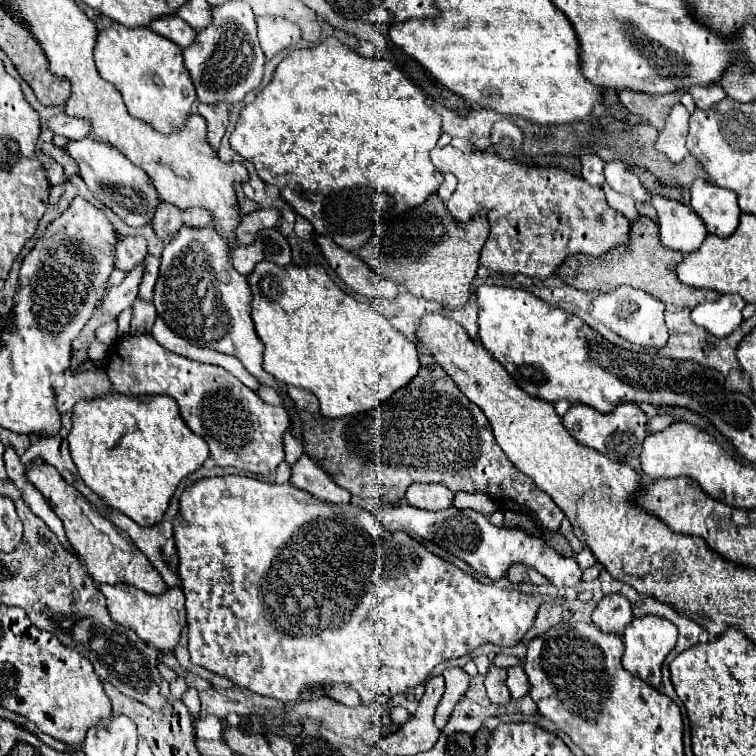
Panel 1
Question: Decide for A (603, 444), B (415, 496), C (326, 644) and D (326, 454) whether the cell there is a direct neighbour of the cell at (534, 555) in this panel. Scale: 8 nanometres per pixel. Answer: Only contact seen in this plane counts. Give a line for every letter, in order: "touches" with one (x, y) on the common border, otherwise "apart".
A: apart
B: touches (426, 509)
C: touches (387, 527)
D: touches (389, 503)

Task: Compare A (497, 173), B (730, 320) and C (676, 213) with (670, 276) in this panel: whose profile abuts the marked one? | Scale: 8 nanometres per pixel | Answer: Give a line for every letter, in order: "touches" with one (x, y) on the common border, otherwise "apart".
A: touches (600, 253)
B: touches (705, 302)
C: touches (663, 244)

